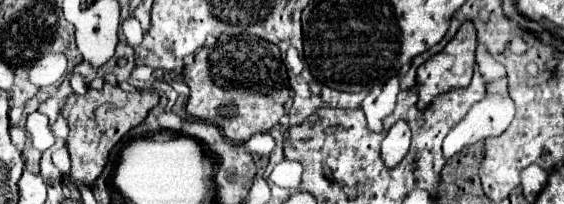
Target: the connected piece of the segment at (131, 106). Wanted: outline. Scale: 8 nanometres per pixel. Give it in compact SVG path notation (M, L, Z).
M104 84L102 92L88 90L86 94L72 94L68 96L62 116L68 122L70 134L66 140L66 148L70 152L72 160L72 172L70 180L78 188L78 184L84 184L88 188L94 188L94 180L104 172L108 164L110 150L138 124L142 124L148 116L148 112L158 104L156 92L124 92L120 86Z

